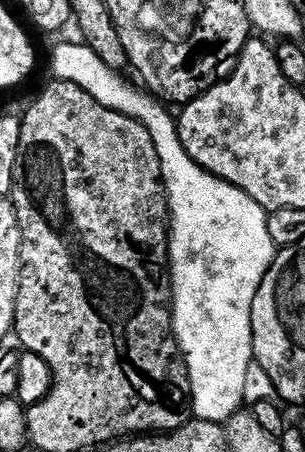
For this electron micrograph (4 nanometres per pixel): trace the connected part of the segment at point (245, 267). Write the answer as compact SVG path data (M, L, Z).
M65 40L62 44L57 44L53 48L53 53L49 56L49 64L53 67L52 75L58 80L66 80L67 82L75 82L75 86L79 86L83 90L87 90L87 94L91 94L91 98L95 98L95 102L99 102L104 108L110 108L116 112L127 114L131 118L135 118L144 128L151 134L151 142L155 142L155 154L159 154L159 166L161 167L161 181L165 183L165 198L169 201L169 263L167 271L169 274L169 286L171 289L171 315L173 317L173 336L177 339L177 345L181 348L181 355L185 357L185 365L187 366L187 374L191 382L191 402L193 403L193 416L198 420L210 420L216 424L229 419L234 412L242 407L241 399L245 396L245 379L249 376L249 364L254 363L253 347L251 346L251 306L248 300L255 298L259 290L259 282L263 278L263 274L267 270L267 266L271 266L273 261L273 253L275 246L271 242L271 234L267 234L267 212L266 209L259 206L259 202L255 202L255 198L251 198L243 190L239 190L239 186L235 186L231 182L227 182L223 178L219 178L215 174L211 174L206 168L200 168L193 161L191 154L187 154L187 150L183 148L179 142L179 134L177 133L177 121L174 113L162 101L155 96L140 90L125 82L124 75L120 71L115 71L109 66L104 65L99 60L99 56L94 50L88 47L84 42L76 44L73 40Z

